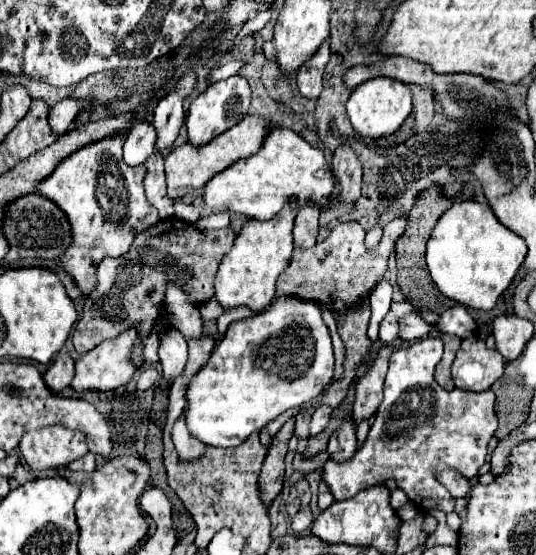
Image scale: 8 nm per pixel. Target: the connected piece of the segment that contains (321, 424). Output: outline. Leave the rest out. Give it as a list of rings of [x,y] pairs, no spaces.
[[[320,405],[314,409],[312,413],[312,421],[310,421],[310,435],[318,435],[324,431],[324,427],[328,425],[330,421],[330,415],[332,415],[332,407],[330,405]]]

